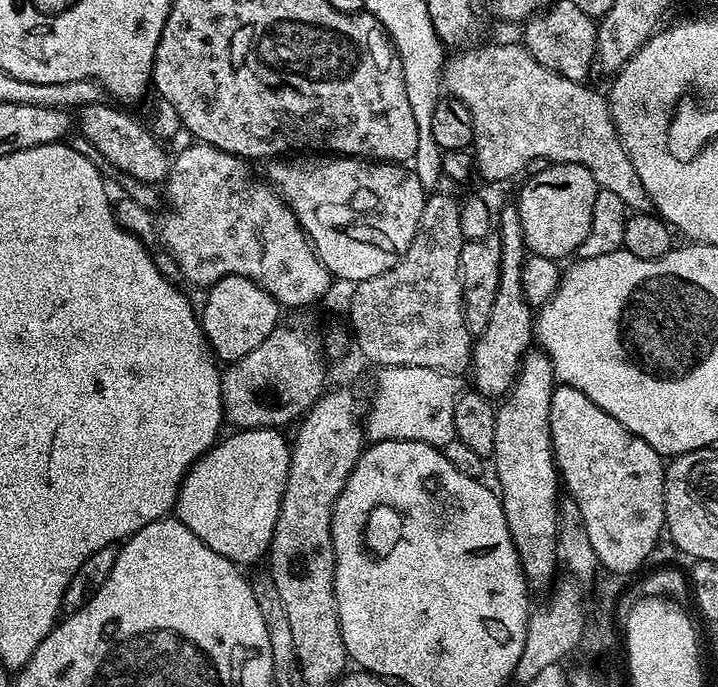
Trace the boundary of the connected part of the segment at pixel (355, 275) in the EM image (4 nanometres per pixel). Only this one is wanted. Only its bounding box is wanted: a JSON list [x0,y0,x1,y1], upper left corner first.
[267,154,426,282]

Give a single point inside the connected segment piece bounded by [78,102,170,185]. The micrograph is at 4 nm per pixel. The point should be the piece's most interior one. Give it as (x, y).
(120, 139)

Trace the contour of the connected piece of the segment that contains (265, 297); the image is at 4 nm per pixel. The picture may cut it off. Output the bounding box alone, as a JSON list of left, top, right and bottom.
[198,276,281,362]

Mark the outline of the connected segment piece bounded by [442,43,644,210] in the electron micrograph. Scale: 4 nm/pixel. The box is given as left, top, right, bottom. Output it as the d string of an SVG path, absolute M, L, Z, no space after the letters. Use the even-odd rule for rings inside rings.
M519 43L516 44L488 44L485 48L468 48L465 52L458 53L453 60L451 57L444 65L442 80L446 85L447 91L455 96L457 100L461 100L466 106L466 110L470 110L470 118L474 118L474 138L472 139L472 144L474 149L476 148L476 152L474 151L475 171L480 171L480 176L484 180L504 180L507 176L516 176L519 172L523 173L527 169L529 162L534 158L542 158L557 164L586 166L586 170L590 170L590 174L594 174L594 178L600 188L605 188L614 194L618 194L618 198L622 198L625 208L629 210L639 209L641 207L640 196L642 200L644 187L638 178L638 170L634 170L634 162L630 162L630 154L626 154L626 150L622 146L622 138L616 129L609 101L605 97L603 100L594 89L587 88L589 86L587 83L571 80L554 70L550 70L546 66L542 66L528 53L527 48Z

